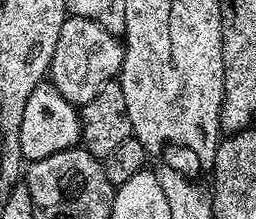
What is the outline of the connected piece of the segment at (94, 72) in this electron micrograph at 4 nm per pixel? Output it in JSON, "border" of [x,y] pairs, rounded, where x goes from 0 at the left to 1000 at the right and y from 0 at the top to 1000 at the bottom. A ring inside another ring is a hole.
{"border":[[[266,73],[234,128],[234,183],[219,183],[219,237],[203,237],[191,370],[285,484],[316,493],[477,333],[480,196],[422,151],[375,91]]]}

